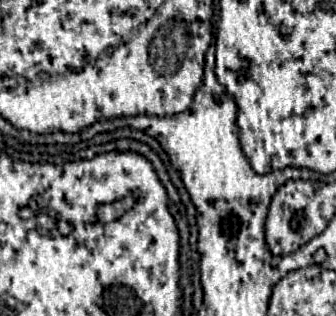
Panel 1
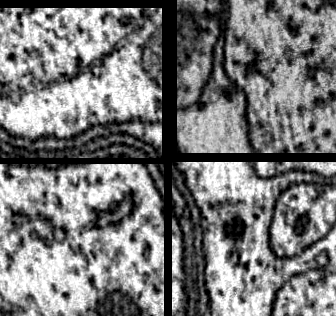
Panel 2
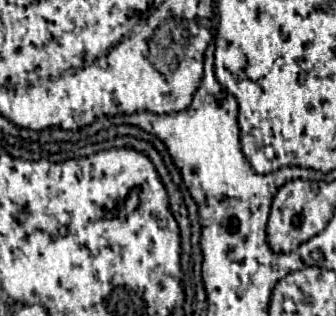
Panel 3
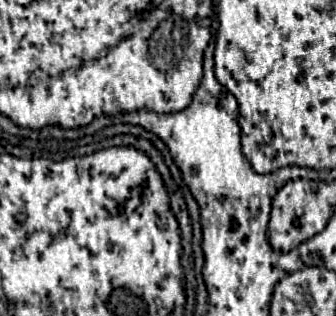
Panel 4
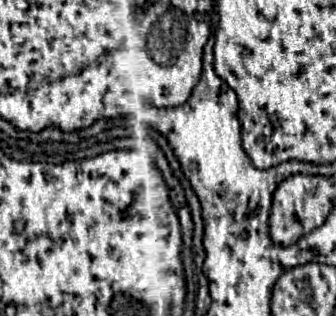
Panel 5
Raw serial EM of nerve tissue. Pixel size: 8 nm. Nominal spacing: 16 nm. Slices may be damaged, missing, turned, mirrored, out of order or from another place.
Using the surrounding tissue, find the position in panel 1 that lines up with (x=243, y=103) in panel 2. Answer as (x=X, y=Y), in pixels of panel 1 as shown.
(x=234, y=109)

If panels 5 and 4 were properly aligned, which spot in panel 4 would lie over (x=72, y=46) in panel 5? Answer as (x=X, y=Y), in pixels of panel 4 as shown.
(x=72, y=41)

